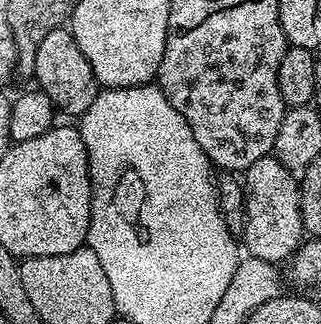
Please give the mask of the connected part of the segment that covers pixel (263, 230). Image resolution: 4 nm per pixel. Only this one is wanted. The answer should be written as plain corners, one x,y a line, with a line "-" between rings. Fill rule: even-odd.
268,156
257,160
257,164
253,164
246,170
242,184
242,249
257,260
276,264
286,263
305,238
296,175
287,170
285,164
281,164
275,157

